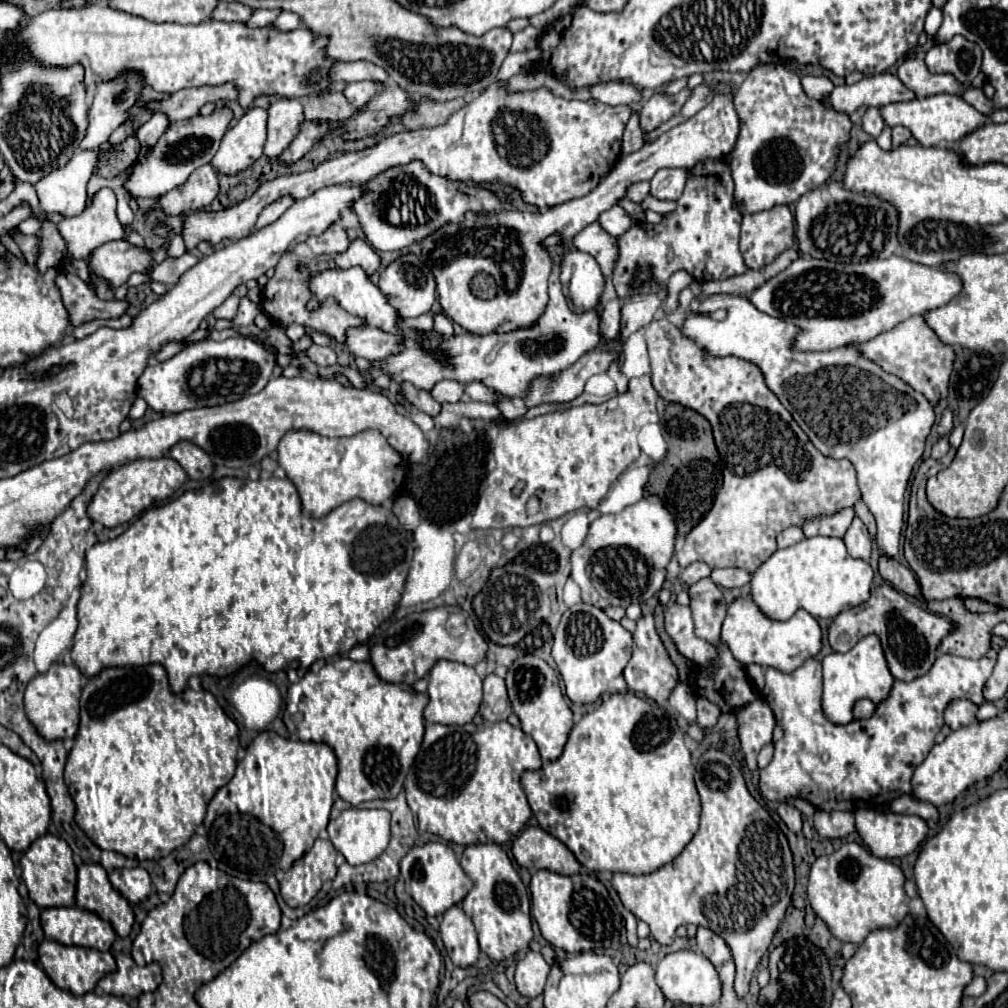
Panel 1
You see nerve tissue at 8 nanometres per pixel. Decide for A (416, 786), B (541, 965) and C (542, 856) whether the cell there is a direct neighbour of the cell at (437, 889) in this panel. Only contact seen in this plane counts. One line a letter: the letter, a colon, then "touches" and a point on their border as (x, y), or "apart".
A: touches (446, 842)
B: apart
C: apart

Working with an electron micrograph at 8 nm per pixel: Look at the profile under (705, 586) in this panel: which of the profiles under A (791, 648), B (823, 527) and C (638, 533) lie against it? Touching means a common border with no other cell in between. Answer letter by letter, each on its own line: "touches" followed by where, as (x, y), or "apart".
A: touches (721, 624)
B: apart
C: apart

